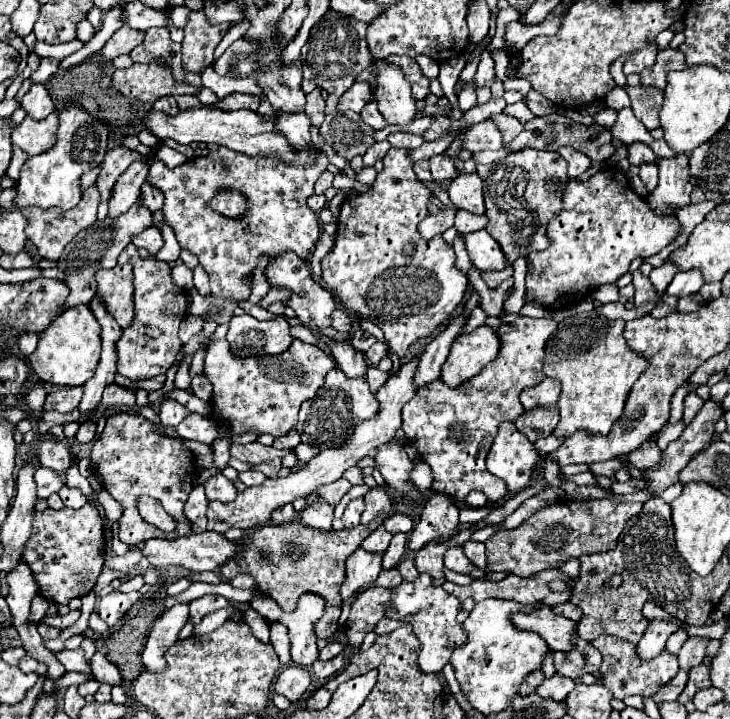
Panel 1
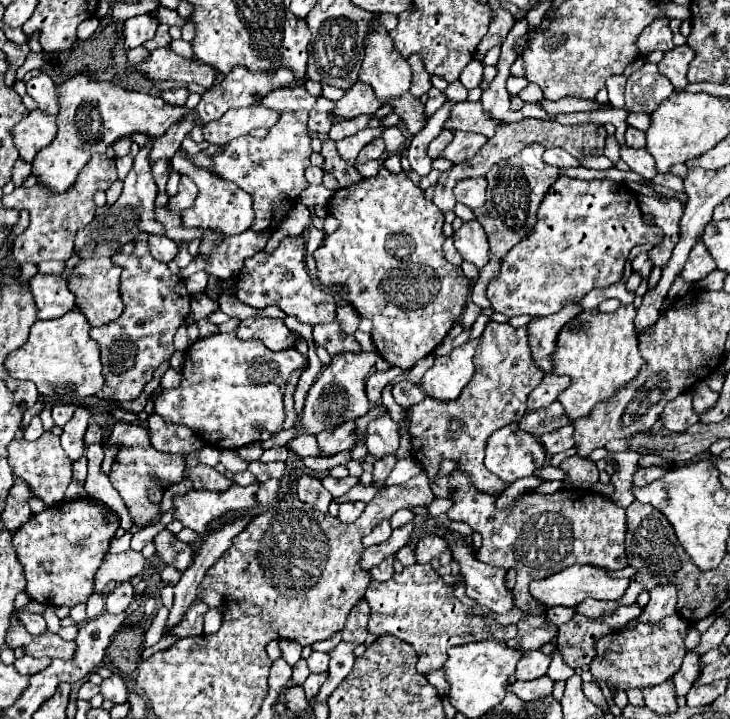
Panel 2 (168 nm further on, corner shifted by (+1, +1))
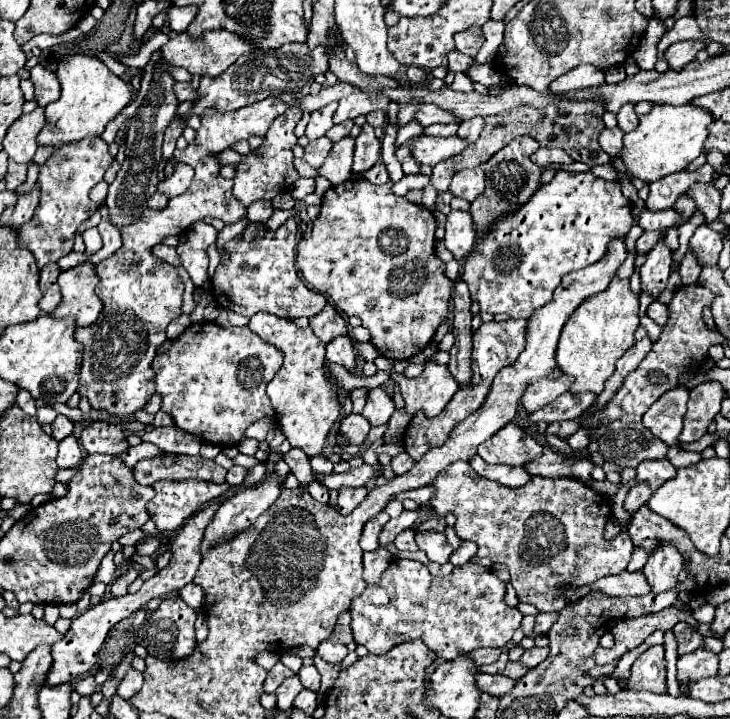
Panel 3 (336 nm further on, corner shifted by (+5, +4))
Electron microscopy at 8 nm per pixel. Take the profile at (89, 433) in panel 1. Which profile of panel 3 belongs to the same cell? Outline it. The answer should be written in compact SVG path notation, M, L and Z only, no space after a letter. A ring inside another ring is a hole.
M89 422L81 432L81 444L87 454L121 454L127 450L125 434L119 424Z

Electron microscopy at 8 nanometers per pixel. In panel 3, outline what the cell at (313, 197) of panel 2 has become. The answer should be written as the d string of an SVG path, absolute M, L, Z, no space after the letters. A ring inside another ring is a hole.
M299 178L295 184L293 184L293 188L291 188L291 196L295 198L295 200L303 200L307 194L311 194L315 190L315 180L311 178Z

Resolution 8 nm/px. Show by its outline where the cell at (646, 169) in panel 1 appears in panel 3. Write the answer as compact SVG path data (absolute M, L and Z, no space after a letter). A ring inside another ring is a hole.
M605 128L605 130L601 132L599 142L601 142L601 148L603 148L611 158L615 158L617 154L621 154L621 148L623 148L623 132L621 132L621 128L611 128L611 130Z

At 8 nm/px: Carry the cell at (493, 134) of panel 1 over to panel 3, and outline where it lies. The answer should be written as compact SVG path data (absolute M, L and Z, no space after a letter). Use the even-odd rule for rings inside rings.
M421 136L413 144L413 156L419 164L429 164L435 166L441 160L447 160L459 152L463 152L469 146L467 140L459 136L449 136L449 138L433 138L433 136Z

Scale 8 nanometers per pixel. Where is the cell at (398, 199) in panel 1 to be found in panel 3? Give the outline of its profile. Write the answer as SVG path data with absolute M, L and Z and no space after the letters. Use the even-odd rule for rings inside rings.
M347 180L343 184L331 186L325 192L325 196L323 196L321 214L313 222L311 236L307 240L301 240L299 246L297 246L297 254L299 254L297 268L301 270L301 274L309 282L309 286L313 290L321 292L323 296L327 296L337 306L337 310L341 310L347 316L359 316L363 320L363 326L371 332L371 344L379 352L383 352L381 356L397 362L397 360L407 360L407 358L423 352L431 344L437 326L447 320L447 314L449 314L449 308L451 308L451 300L453 300L453 286L455 286L455 282L445 276L445 262L441 262L437 258L437 254L435 254L435 216L431 214L431 210L425 208L425 206L421 206L421 204L413 204L413 202L409 202L403 196L395 196L391 188L393 188L393 182L391 180L387 184L383 184L383 186L375 186L369 180ZM371 300L375 300L375 306L373 308L369 308L369 302Z

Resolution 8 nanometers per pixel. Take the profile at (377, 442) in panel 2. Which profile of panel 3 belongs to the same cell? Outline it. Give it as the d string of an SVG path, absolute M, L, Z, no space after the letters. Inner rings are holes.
M373 388L373 390L369 390L369 398L367 398L367 404L361 414L375 428L375 426L387 424L393 410L395 410L395 404L393 404L391 396L383 388Z

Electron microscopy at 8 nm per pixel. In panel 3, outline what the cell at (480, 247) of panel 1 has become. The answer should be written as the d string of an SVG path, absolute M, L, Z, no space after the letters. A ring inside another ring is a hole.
M453 210L447 216L445 228L447 228L447 232L445 232L447 250L451 250L457 260L465 260L477 242L477 234L473 230L473 220L469 218L467 212Z

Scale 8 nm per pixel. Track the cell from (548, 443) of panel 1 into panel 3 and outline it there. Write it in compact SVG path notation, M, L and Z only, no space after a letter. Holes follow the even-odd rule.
M569 420L569 422L555 422L547 426L547 434L555 434L559 438L569 438L571 434L575 434L579 430L579 422L577 420Z

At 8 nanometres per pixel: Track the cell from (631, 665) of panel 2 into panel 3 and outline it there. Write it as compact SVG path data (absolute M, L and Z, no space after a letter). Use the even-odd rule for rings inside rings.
M677 622L671 632L675 634L675 640L677 640L677 652L679 656L687 654L687 652L693 652L697 648L703 646L703 636L697 632L697 628L691 628L687 622Z

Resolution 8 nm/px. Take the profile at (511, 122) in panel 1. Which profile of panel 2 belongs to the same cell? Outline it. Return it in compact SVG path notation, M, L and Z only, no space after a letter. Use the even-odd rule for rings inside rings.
M479 101L455 103L449 111L447 121L445 121L445 129L473 131L473 133L479 133L479 135L485 135L485 137L493 137L493 133L499 125L501 125L499 121L495 121L487 113L483 113Z

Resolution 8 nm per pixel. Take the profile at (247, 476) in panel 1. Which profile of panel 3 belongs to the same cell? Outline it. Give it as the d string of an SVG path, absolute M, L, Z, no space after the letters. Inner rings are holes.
M233 466L233 468L227 472L227 482L229 482L231 486L241 486L245 474L247 474L245 468L241 468L241 466Z

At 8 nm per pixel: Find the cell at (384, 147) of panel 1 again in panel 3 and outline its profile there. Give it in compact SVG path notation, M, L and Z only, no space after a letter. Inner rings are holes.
M369 124L363 126L361 134L355 140L355 160L353 160L353 172L365 172L371 166L375 166L381 158L381 140L375 136L373 128Z

